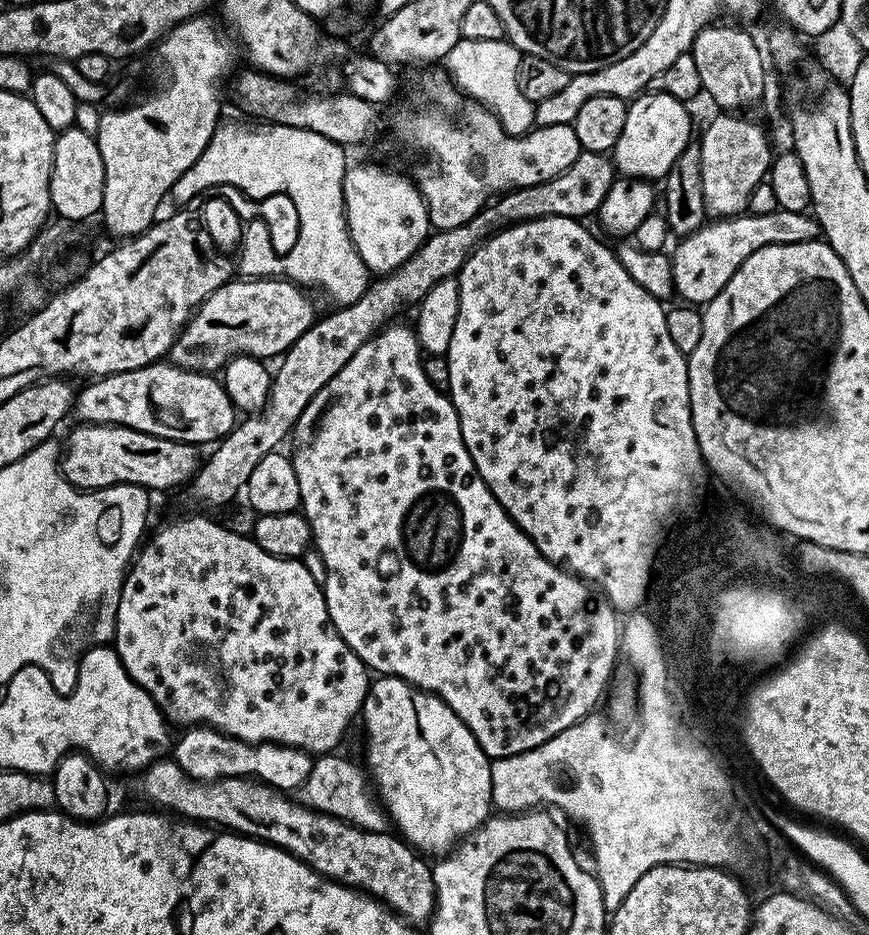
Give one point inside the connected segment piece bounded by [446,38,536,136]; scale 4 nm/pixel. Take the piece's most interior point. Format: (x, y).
(493, 83)

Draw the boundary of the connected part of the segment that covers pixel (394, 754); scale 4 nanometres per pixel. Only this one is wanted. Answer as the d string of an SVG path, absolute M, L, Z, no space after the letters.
M380 676L369 683L368 692L364 695L363 720L364 736L368 739L367 775L374 785L374 792L378 797L379 803L382 805L389 821L394 825L394 828L396 824L397 829L395 828L395 831L399 833L404 843L412 845L421 854L433 852L433 857L440 858L451 852L461 840L468 837L473 830L479 828L488 819L494 808L492 803L492 783L490 782L492 760L482 750L482 746L478 746L474 734L470 734L470 730L466 730L462 718L458 718L458 714L454 714L454 710L450 710L450 706L446 706L446 702L442 702L442 698L438 698L429 692L423 692L420 688L413 688L406 681L399 680L397 676Z

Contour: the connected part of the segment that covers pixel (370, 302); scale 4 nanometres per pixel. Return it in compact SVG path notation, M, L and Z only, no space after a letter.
M581 151L580 156L570 166L570 170L566 170L558 178L550 178L546 182L542 182L538 186L526 186L518 188L511 192L503 193L491 202L484 205L484 208L478 214L474 214L474 218L470 222L466 222L462 226L454 226L454 230L436 230L429 235L425 244L417 250L406 262L402 262L402 266L398 266L392 272L385 273L381 278L376 278L369 283L367 290L362 294L362 298L353 304L345 304L337 307L335 311L344 320L344 342L350 342L354 346L362 347L371 336L376 335L381 328L385 327L389 322L395 321L396 316L403 310L407 304L420 304L424 295L431 292L432 288L438 282L443 280L451 280L460 271L460 267L470 258L470 254L479 244L483 244L489 236L493 236L495 232L501 228L508 228L511 224L521 224L527 220L537 220L543 216L565 216L566 218L591 217L602 206L602 198L606 198L606 194L610 194L612 183L618 178L616 165L603 152L585 152Z

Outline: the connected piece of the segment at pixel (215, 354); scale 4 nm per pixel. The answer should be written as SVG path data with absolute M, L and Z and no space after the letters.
M233 278L214 290L214 294L210 294L210 298L203 300L193 312L172 344L171 363L186 370L216 374L236 356L283 357L288 348L294 346L294 342L298 342L298 338L302 338L302 334L306 334L308 327L318 319L318 311L307 295L311 296L301 285L283 278Z

